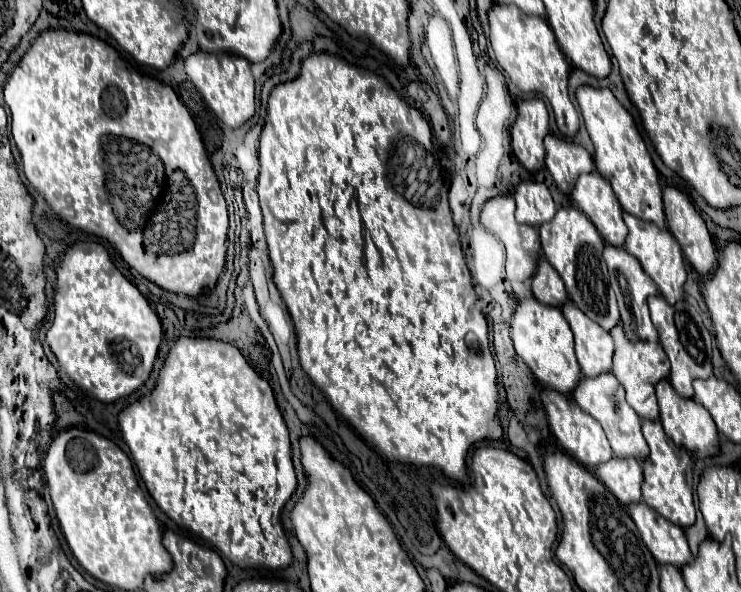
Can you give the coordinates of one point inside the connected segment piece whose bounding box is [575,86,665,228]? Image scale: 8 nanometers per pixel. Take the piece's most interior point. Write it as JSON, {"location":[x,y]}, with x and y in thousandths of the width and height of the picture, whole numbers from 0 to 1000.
{"location":[838,265]}

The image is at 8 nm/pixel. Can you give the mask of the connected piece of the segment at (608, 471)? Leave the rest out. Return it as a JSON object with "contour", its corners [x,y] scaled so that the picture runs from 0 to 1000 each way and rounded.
{"contour":[[[825,774],[822,780],[806,787],[803,801],[822,828],[827,828],[838,851],[865,848],[868,797],[857,774]]]}

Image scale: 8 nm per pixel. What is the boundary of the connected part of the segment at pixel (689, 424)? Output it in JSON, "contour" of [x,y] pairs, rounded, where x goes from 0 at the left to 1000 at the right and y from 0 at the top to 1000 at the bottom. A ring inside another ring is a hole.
{"contour":[[[900,642],[887,645],[884,662],[887,662],[889,689],[892,689],[892,713],[895,713],[897,733],[908,747],[914,747],[914,753],[922,753],[938,774],[962,770],[970,757],[970,733],[968,733],[968,723],[962,720],[962,706],[957,706],[954,693],[946,682],[941,682],[935,672],[919,672]]]}

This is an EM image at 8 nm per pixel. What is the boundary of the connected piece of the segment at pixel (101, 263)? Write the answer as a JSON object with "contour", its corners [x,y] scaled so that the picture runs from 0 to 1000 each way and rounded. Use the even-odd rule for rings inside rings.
{"contour":[[[104,409],[82,429],[74,483],[74,541],[63,578],[90,635],[136,679],[188,659],[209,615],[220,561],[193,497],[155,453],[134,409]]]}

